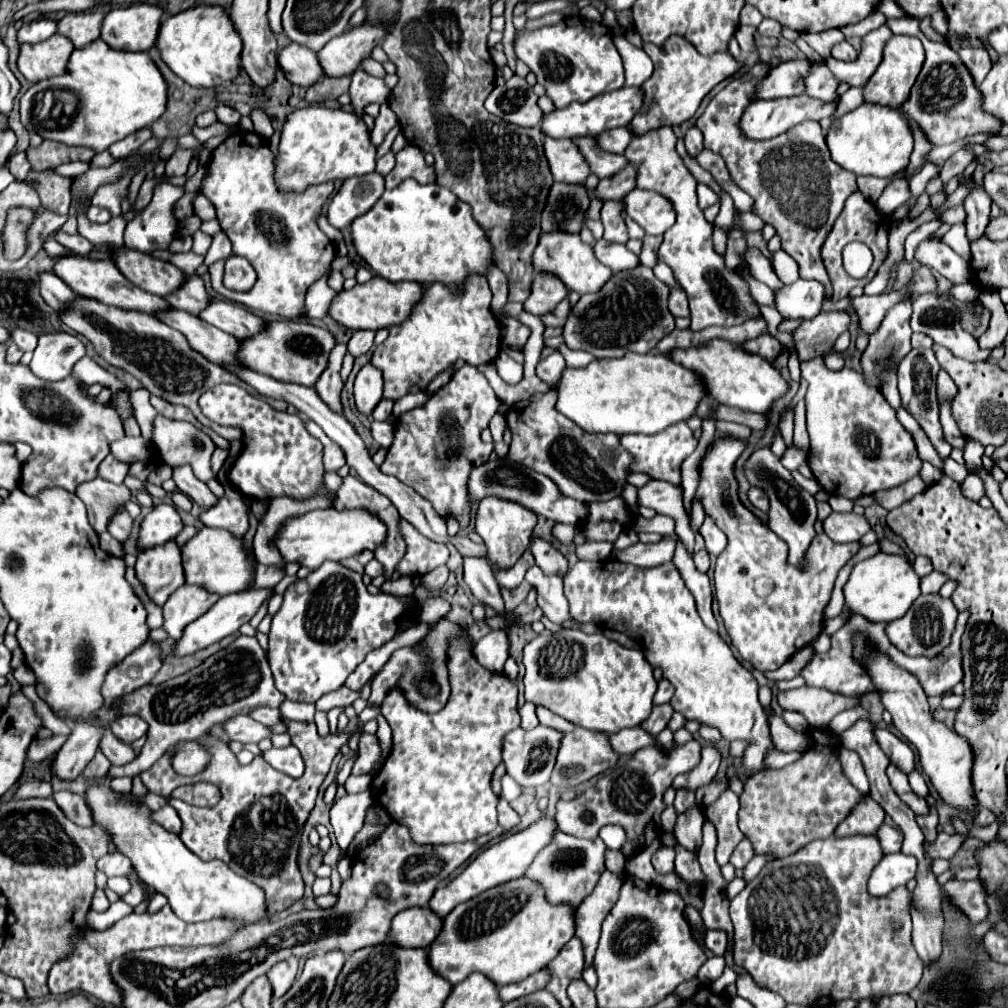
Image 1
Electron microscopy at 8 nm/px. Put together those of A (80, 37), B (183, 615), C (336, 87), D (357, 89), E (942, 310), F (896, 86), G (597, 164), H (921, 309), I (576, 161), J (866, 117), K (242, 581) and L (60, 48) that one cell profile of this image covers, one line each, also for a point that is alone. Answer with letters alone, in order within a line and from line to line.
A
B
C
D
E H
F
G
I
J
K
L

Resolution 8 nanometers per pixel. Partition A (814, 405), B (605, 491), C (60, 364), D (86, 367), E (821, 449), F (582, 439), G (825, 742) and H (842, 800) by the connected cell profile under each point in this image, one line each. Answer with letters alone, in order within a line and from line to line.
A E
B F
C
D
G H

